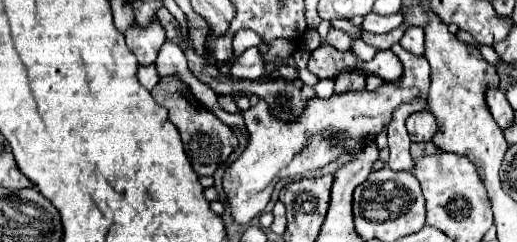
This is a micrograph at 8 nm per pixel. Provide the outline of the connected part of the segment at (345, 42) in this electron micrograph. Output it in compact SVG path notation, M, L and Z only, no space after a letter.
M329 29L329 35L327 35L327 39L325 39L329 45L333 45L333 47L337 47L337 49L341 49L341 51L345 51L345 49L350 49L353 47L353 39L349 37L347 33L343 33L343 31L337 31L337 29Z

